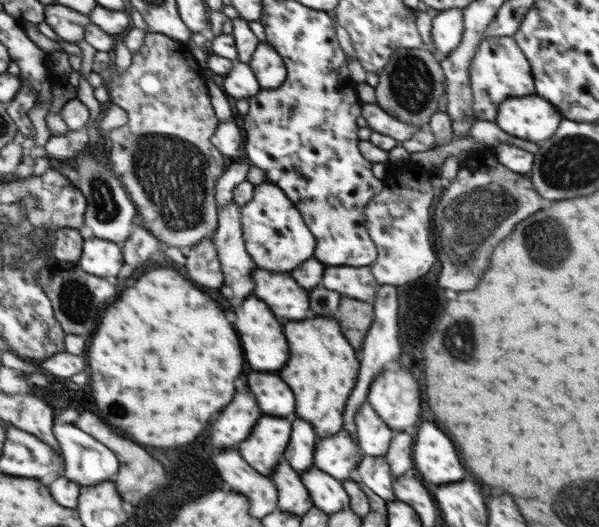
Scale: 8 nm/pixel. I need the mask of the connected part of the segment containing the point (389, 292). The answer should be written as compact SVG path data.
M385 284L380 285L376 291L376 296L377 298L374 298L371 303L373 308L377 308L377 310L373 310L377 320L369 328L369 336L365 336L365 348L359 350L359 356L361 356L361 384L357 384L357 392L353 392L353 396L351 396L353 400L349 400L349 404L346 404L344 411L344 430L350 432L350 437L356 443L358 443L355 425L356 410L366 401L369 383L381 372L385 362L395 360L397 354L401 352L399 340L397 340L397 294L395 294L395 288Z

